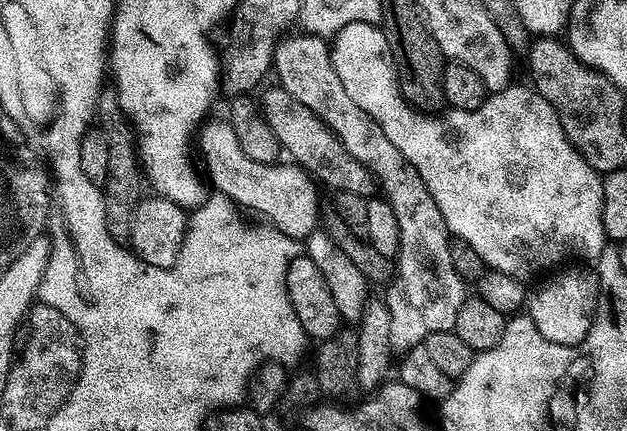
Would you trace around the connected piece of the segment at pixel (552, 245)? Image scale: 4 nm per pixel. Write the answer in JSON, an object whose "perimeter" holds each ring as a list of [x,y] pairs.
{"perimeter":[[[364,21],[349,23],[345,28],[334,34],[330,51],[333,67],[337,71],[337,75],[341,75],[341,83],[345,83],[345,91],[349,91],[349,96],[353,98],[353,103],[357,103],[357,107],[361,107],[361,111],[365,111],[365,115],[372,117],[377,123],[377,127],[381,127],[381,131],[385,131],[386,137],[393,142],[393,147],[397,147],[397,151],[401,151],[401,155],[405,155],[405,159],[409,159],[409,163],[413,163],[413,167],[421,175],[421,179],[425,179],[425,185],[429,187],[433,199],[441,207],[441,215],[447,223],[447,230],[458,238],[462,244],[473,247],[473,251],[477,251],[477,255],[481,255],[481,259],[486,263],[488,270],[504,273],[510,277],[528,279],[527,277],[541,272],[542,269],[551,271],[564,263],[570,262],[567,261],[570,257],[580,257],[583,260],[580,262],[583,263],[591,263],[598,259],[603,246],[608,244],[605,227],[601,219],[601,211],[603,210],[603,177],[597,170],[591,169],[589,163],[585,163],[585,159],[573,147],[573,143],[569,143],[569,139],[565,135],[565,131],[561,127],[553,107],[536,89],[528,87],[526,84],[523,86],[519,85],[519,83],[512,83],[508,89],[491,93],[487,98],[487,102],[480,109],[474,109],[473,111],[451,109],[449,113],[451,115],[450,125],[449,122],[442,121],[442,116],[420,113],[418,109],[414,109],[413,106],[408,105],[403,100],[399,90],[399,76],[395,73],[393,55],[389,51],[389,43],[385,39],[383,30],[379,25],[370,25]]]}

